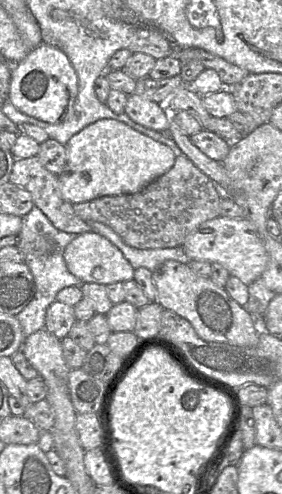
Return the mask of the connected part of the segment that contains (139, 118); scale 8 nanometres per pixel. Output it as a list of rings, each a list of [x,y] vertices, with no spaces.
[[[136,94],[127,96],[124,112],[135,123],[167,134],[170,119],[176,113],[172,109],[165,111],[156,102],[144,99]]]

